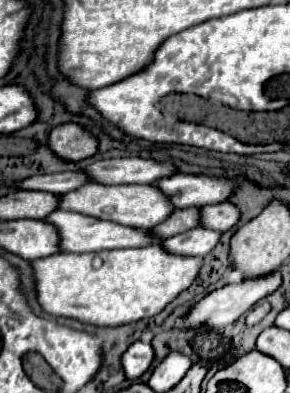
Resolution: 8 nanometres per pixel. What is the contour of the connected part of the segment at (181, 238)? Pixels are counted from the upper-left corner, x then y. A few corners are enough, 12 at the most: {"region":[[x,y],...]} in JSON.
{"region":[[200,225],[166,239],[176,255],[204,257],[222,231]]}

